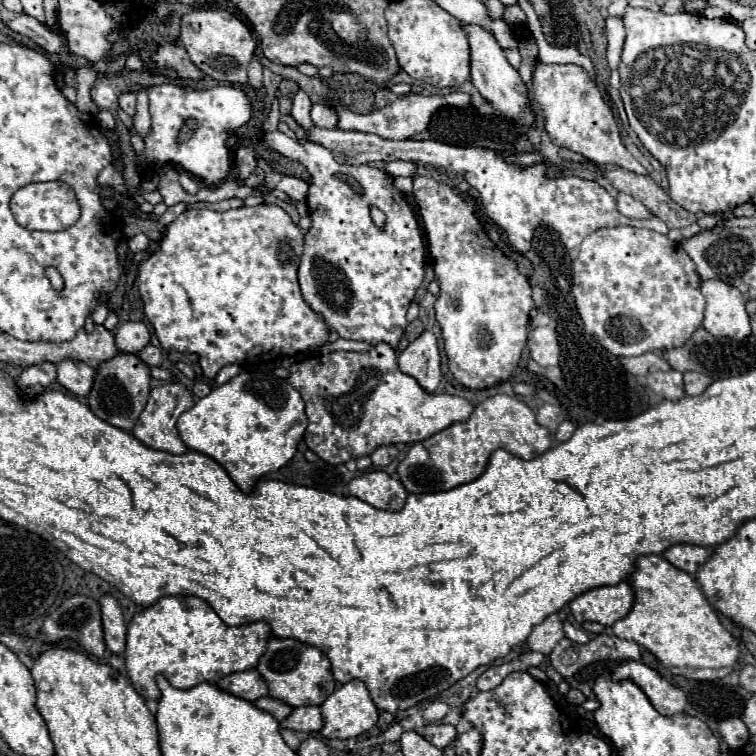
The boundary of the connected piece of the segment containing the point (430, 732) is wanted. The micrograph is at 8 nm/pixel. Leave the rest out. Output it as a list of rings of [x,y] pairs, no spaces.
[[[428,724],[424,730],[424,738],[434,744],[436,748],[446,748],[448,744],[452,744],[456,740],[458,732],[454,726],[450,724]]]

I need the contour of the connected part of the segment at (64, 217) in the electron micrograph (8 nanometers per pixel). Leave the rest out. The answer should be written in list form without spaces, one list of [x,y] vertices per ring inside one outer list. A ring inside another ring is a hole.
[[[46,182],[46,184],[28,184],[20,188],[10,202],[12,214],[16,222],[28,230],[44,230],[44,232],[60,232],[68,224],[78,220],[78,200],[74,190],[62,182]]]

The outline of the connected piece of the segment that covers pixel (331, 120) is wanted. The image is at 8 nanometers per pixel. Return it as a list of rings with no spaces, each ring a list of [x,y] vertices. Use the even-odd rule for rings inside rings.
[[[314,104],[312,106],[312,122],[320,128],[334,128],[336,126],[336,112],[334,108],[328,108],[326,104]]]

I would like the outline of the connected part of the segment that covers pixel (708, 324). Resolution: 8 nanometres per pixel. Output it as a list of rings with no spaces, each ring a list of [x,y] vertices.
[[[722,280],[702,282],[706,298],[706,312],[702,326],[720,338],[742,340],[750,334],[750,318],[746,314],[746,300],[738,288]]]

